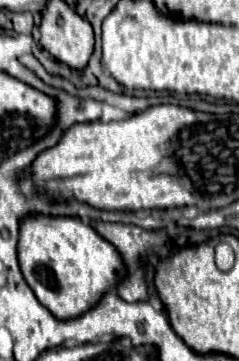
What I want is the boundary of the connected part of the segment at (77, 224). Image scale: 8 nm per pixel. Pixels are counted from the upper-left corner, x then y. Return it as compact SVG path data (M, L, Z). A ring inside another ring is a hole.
M27 214L19 224L17 260L21 274L37 300L59 320L69 320L87 312L103 292L113 290L125 266L119 252L79 218Z

